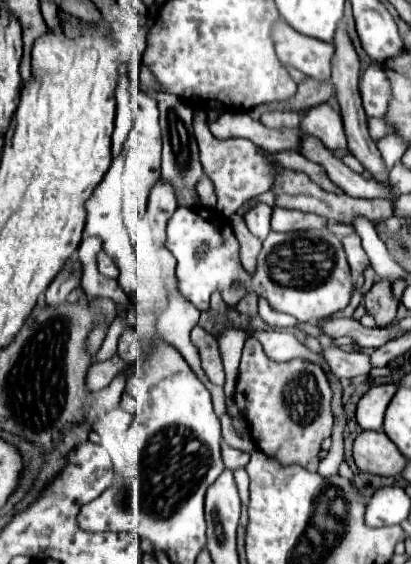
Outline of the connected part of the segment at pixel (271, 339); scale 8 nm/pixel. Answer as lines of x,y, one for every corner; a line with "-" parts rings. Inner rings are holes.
250,331
250,335
254,335
262,343
266,355
274,361
290,361
294,357
302,357
318,364
323,370
330,371
322,357
304,347
288,331

